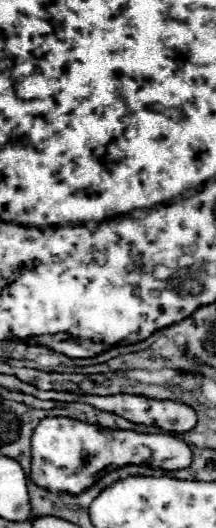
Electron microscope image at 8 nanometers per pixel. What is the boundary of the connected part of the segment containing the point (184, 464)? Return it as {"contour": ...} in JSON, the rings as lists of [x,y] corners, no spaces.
{"contour":[[[73,418],[41,420],[33,430],[31,456],[31,480],[43,490],[71,496],[79,496],[113,468],[143,464],[159,470],[183,470],[191,466],[191,448],[175,436],[107,430]]]}

